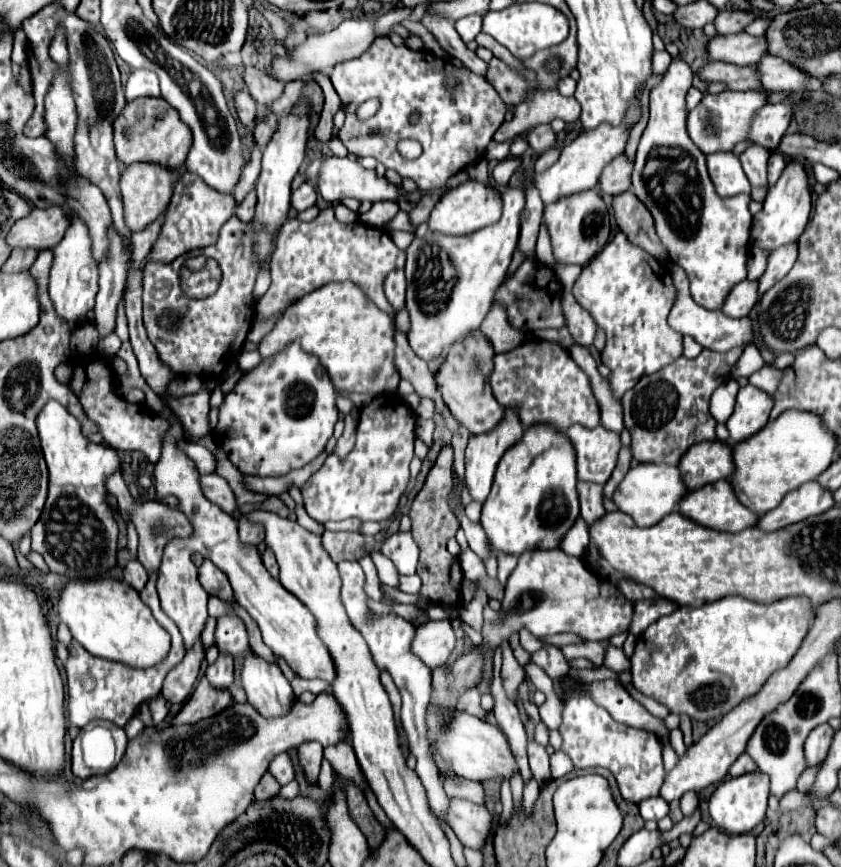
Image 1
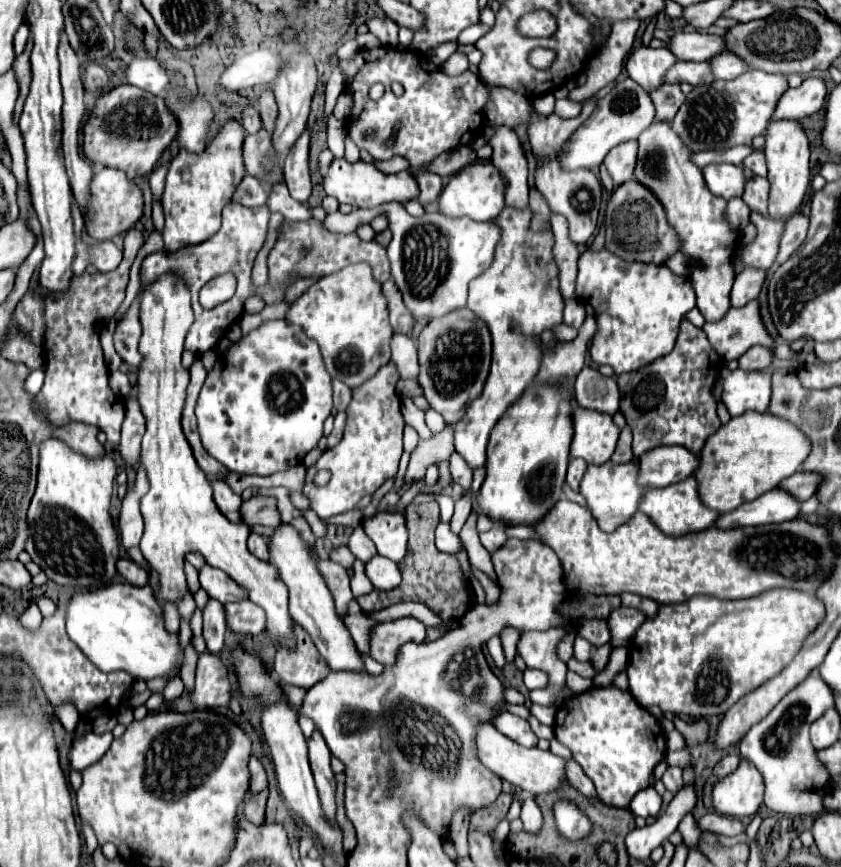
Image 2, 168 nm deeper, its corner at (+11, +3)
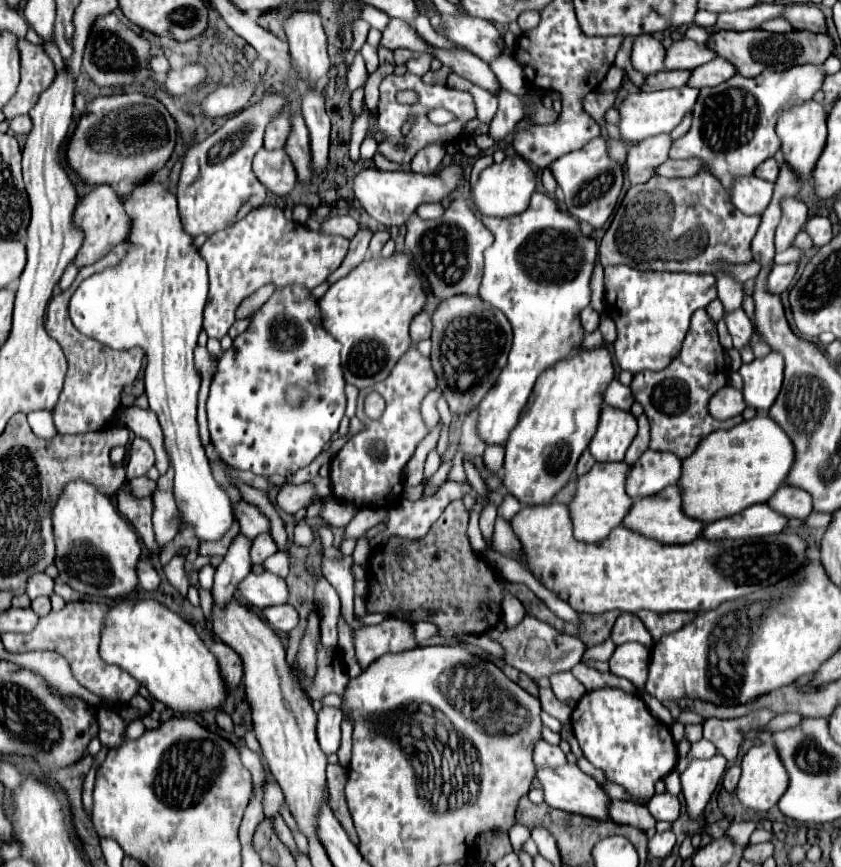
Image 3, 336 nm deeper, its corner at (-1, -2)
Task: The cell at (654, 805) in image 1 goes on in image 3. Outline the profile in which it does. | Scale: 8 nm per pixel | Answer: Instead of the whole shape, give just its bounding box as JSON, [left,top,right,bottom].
[648,793,680,821]

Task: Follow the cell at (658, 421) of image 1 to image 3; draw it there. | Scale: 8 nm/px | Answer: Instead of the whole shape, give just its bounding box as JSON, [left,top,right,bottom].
[632,309,742,459]

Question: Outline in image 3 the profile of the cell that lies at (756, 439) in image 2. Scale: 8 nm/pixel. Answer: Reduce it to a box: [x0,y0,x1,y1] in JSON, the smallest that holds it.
[678,415,792,523]

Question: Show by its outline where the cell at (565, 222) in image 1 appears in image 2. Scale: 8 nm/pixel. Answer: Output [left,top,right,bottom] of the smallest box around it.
[536,158,602,246]

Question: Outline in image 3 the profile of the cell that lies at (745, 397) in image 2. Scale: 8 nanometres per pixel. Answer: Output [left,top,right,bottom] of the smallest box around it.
[740,351,784,413]

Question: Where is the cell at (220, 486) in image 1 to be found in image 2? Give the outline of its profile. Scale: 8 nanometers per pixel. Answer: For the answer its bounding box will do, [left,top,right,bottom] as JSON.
[210,482,242,522]

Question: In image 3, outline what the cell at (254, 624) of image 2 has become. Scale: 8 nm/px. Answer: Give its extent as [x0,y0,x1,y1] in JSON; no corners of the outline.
[262,605,298,631]

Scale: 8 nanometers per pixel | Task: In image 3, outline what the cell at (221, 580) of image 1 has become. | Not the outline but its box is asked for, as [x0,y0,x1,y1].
[238,573,288,609]

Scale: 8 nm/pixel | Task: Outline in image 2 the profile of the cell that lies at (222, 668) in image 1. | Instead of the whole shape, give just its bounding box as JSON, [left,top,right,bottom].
[204,598,226,654]

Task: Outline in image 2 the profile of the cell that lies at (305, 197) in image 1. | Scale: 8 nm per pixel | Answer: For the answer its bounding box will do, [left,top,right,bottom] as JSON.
[284,130,312,204]

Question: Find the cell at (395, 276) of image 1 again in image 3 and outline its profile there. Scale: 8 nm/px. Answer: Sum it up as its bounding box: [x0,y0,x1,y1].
[410,311,432,343]

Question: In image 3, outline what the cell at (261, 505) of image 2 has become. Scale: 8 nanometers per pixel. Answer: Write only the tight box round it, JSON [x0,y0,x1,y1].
[278,483,316,513]

